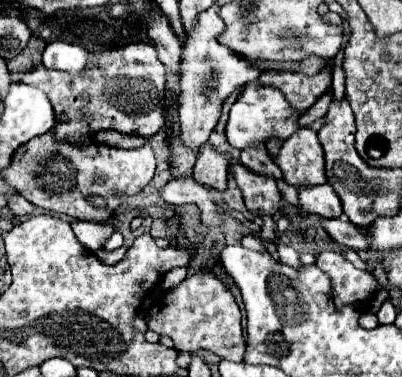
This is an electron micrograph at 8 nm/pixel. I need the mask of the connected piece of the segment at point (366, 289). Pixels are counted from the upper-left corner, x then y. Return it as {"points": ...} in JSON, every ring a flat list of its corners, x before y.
{"points":[[322,252,316,258,316,266,332,278,336,306,354,304,360,310,366,310,366,302,378,290,378,282,372,274,354,268,342,254]]}

